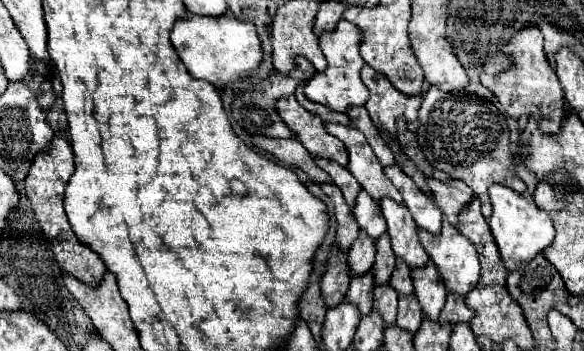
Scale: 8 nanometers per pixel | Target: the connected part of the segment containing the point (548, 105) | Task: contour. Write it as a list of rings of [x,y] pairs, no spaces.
[[[526,25],[522,31],[518,31],[514,37],[510,37],[510,41],[504,43],[500,47],[500,51],[512,61],[510,69],[506,69],[500,75],[480,73],[482,85],[498,97],[498,101],[502,103],[502,107],[506,109],[506,113],[510,117],[524,121],[532,113],[538,113],[538,115],[542,115],[542,125],[540,125],[542,131],[558,133],[558,129],[562,125],[562,115],[566,113],[564,93],[562,93],[562,85],[560,85],[554,69],[550,67],[550,63],[544,55],[542,33],[538,33],[538,29],[534,29],[534,25]]]

